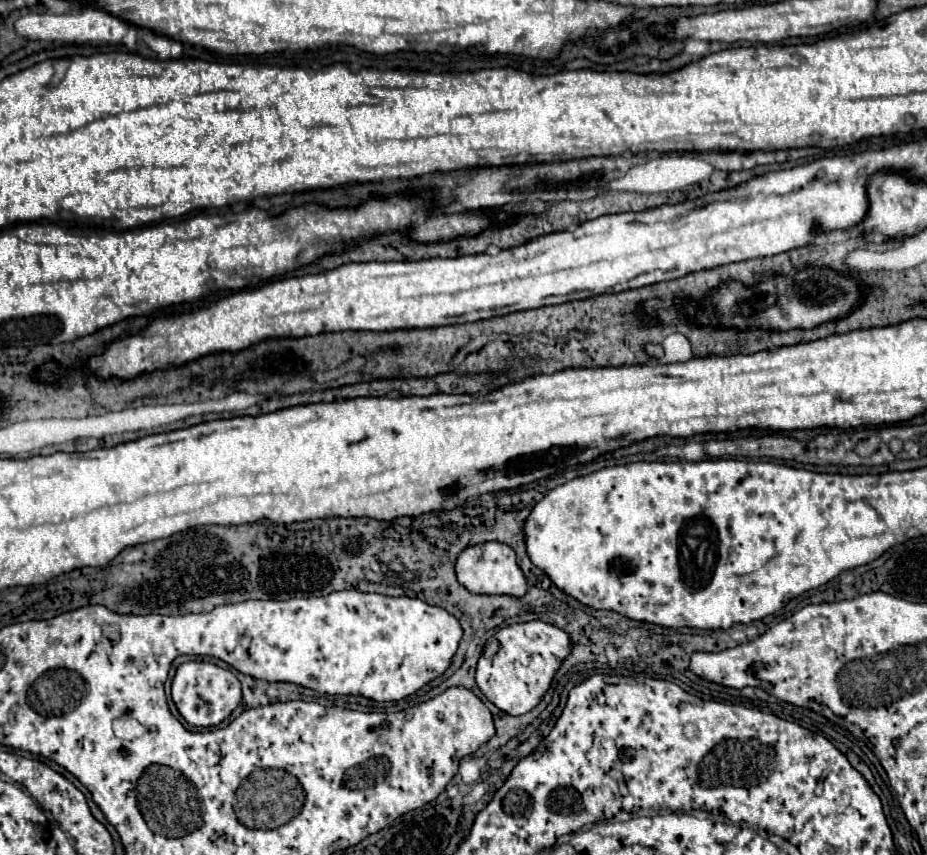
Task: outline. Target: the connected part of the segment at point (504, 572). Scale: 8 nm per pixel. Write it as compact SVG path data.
M491 541L467 547L457 559L457 579L465 585L471 593L485 593L485 595L513 595L523 597L527 593L527 579L515 561L515 551L509 545Z

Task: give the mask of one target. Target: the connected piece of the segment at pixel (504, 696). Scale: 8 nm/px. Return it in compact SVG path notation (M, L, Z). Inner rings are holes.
M527 621L503 627L495 633L499 649L493 657L479 657L475 683L481 693L501 711L523 715L531 711L551 685L555 671L571 651L571 639L565 631L545 621Z

